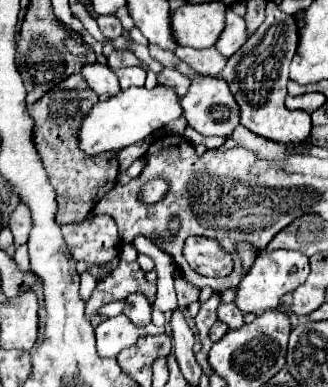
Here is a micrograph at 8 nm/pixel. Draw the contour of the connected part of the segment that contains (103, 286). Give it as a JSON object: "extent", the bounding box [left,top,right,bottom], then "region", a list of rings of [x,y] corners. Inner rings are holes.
{"extent":[85,260,157,318],"region":[[[121,260],[117,264],[117,268],[97,284],[95,292],[91,294],[91,298],[85,306],[85,316],[93,318],[101,306],[105,306],[113,300],[127,298],[133,292],[141,292],[143,296],[147,296],[149,302],[153,302],[157,284],[147,280],[145,272],[141,270],[141,266],[137,262]]]}

